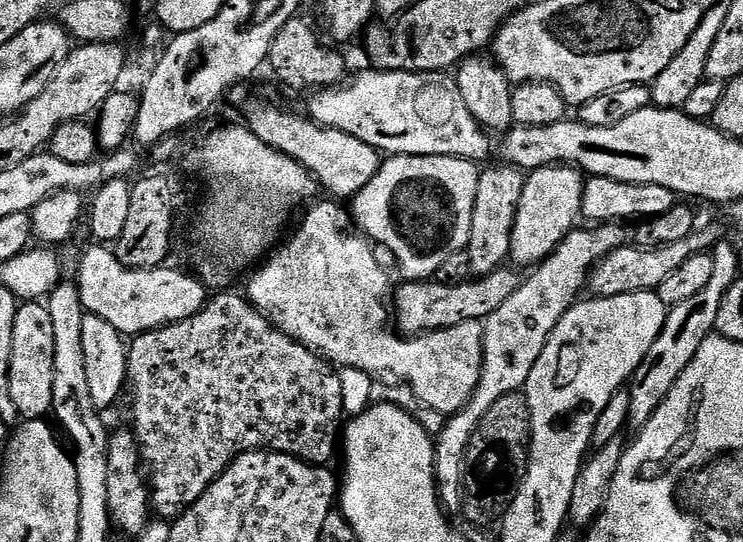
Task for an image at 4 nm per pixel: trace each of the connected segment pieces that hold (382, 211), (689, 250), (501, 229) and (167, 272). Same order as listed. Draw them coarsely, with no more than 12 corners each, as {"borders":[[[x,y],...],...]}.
{"borders":[[[388,156],[350,204],[355,227],[396,255],[405,277],[427,281],[441,268],[416,260],[388,224],[388,196],[432,156]],[[696,230],[673,244],[609,252],[593,297],[656,292],[682,262],[720,236]],[[514,166],[481,173],[466,249],[480,278],[511,255],[526,179]],[[108,246],[80,264],[80,303],[125,338],[196,316],[204,288]]]}

